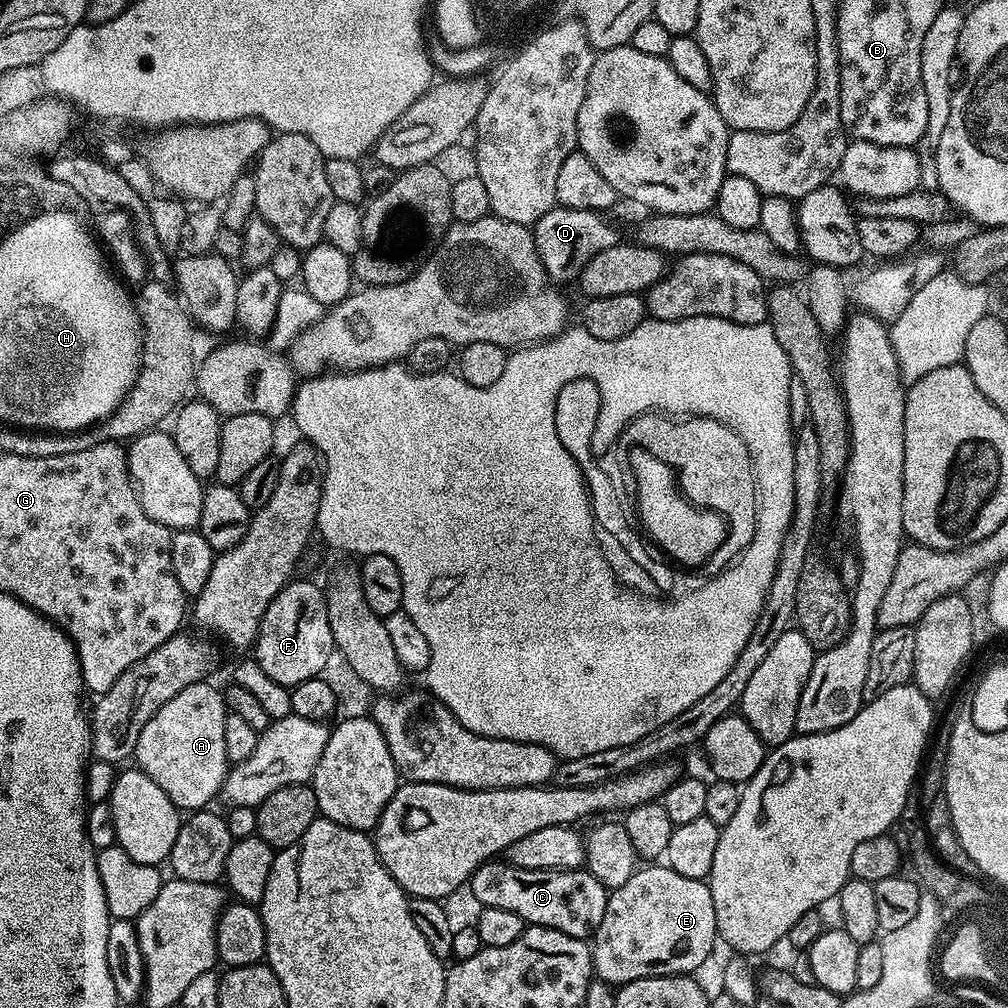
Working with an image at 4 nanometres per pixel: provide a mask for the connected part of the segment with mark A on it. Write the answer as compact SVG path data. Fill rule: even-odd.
M208 683L191 684L186 686L186 690L182 690L182 694L174 694L174 698L170 698L170 702L166 702L166 706L162 706L154 714L154 718L150 718L150 722L146 722L134 753L135 763L140 771L154 778L181 810L207 809L211 805L208 803L223 793L224 779L230 771L226 748L226 722L230 709L225 693Z

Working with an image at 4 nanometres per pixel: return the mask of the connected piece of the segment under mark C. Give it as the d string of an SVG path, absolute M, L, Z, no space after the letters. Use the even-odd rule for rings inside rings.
M489 862L482 864L480 869L472 875L470 889L477 905L498 910L510 910L510 914L518 914L525 925L537 924L543 928L553 928L567 936L579 940L591 937L594 929L600 925L602 914L608 905L609 889L605 888L598 878L594 878L587 870L530 870L529 868L515 868L510 863Z

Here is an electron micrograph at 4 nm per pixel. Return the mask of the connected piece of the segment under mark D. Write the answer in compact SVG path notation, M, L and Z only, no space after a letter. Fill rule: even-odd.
M551 208L532 228L534 246L540 255L542 266L546 270L549 281L575 281L580 271L602 250L610 250L610 246L618 243L616 228L608 221L607 215L590 210L574 210L573 208Z

